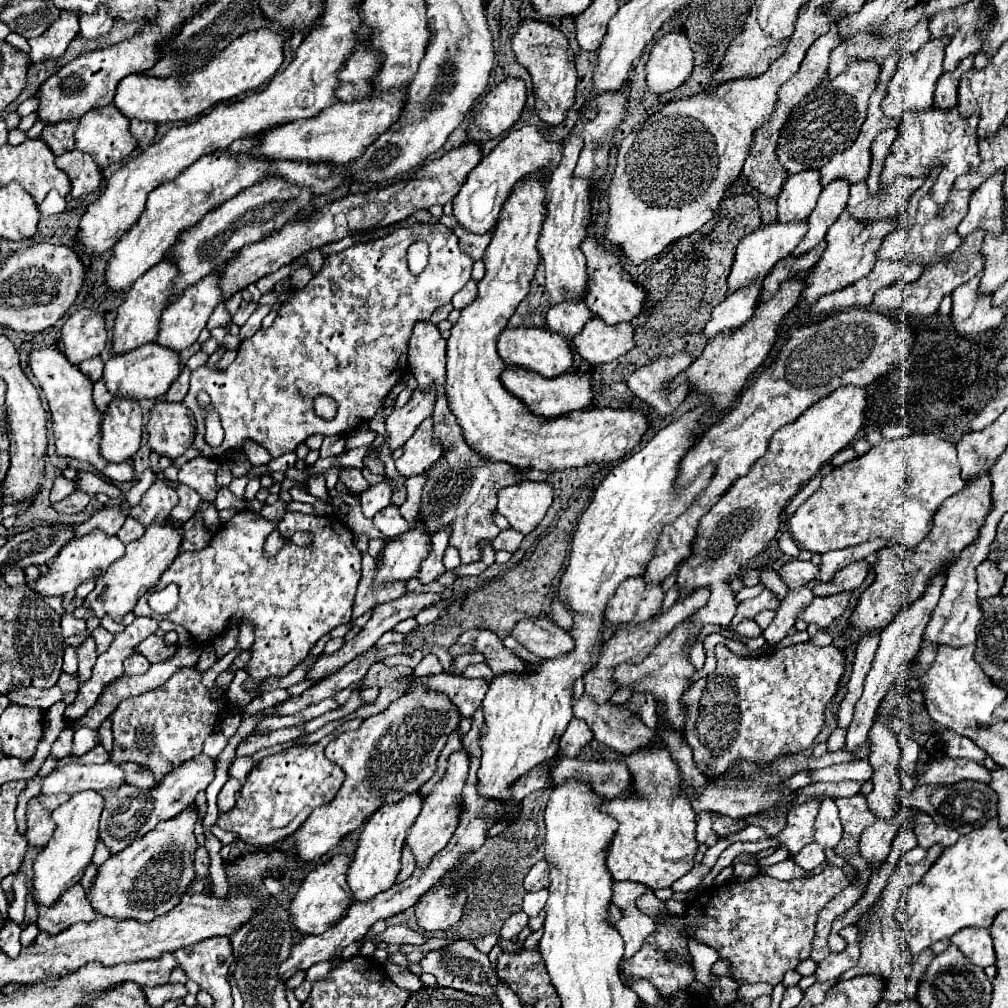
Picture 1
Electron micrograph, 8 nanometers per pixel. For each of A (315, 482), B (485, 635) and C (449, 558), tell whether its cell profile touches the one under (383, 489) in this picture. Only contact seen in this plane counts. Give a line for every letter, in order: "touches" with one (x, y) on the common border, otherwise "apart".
A: apart
B: apart
C: apart

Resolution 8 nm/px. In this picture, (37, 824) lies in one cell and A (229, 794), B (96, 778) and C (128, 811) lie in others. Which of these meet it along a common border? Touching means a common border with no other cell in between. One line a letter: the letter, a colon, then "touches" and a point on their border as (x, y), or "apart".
A: apart
B: touches (56, 793)
C: apart

